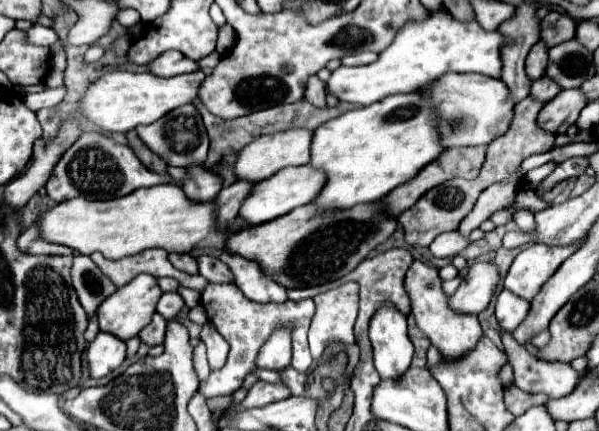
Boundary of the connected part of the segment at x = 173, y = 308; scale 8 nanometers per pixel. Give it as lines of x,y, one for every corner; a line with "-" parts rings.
163,293
157,303
157,313
161,313
165,319
175,317
183,309
183,299
179,293

